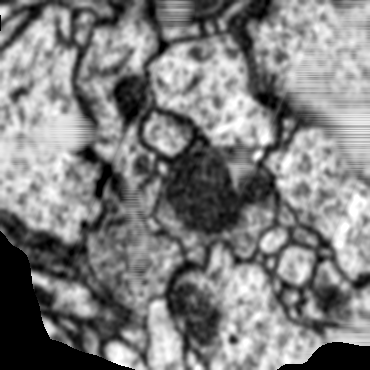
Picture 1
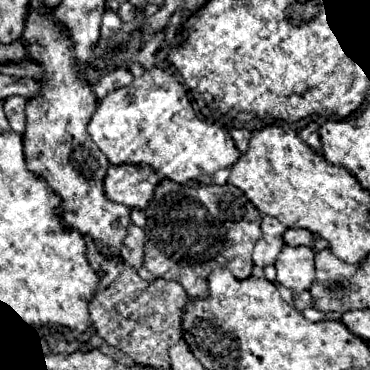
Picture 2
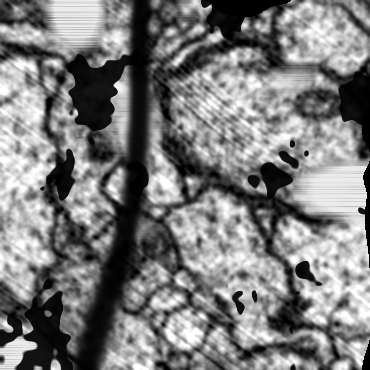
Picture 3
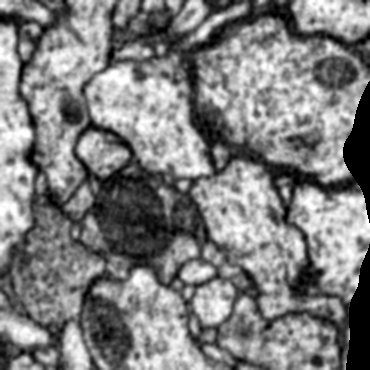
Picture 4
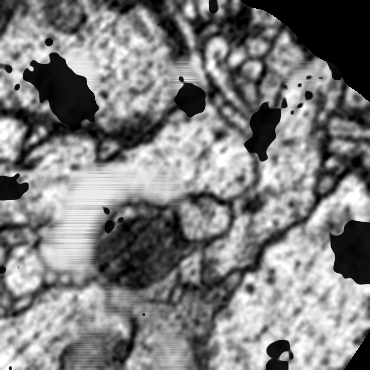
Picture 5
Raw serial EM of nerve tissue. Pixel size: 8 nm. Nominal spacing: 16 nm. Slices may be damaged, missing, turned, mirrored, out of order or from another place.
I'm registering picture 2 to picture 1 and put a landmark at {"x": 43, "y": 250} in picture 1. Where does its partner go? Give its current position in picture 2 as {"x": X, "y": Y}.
{"x": 52, "y": 335}

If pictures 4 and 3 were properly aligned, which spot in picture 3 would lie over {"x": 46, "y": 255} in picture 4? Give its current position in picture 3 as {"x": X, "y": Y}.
{"x": 79, "y": 293}

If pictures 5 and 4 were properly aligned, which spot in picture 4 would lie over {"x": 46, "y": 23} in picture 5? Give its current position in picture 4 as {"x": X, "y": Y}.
{"x": 345, "y": 91}

